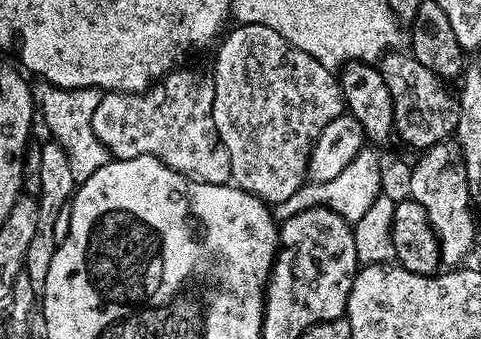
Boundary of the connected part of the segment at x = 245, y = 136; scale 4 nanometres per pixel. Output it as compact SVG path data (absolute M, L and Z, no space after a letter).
M241 23L233 28L228 36L225 34L219 40L216 64L210 67L214 85L212 116L218 137L222 145L226 145L226 153L230 153L231 182L269 205L287 204L288 199L299 193L300 186L301 191L305 186L308 158L316 138L334 117L345 114L340 80L333 68L322 65L322 61L310 57L310 53L302 53L302 49L290 45L290 41L274 33L274 29L266 29L266 25Z

